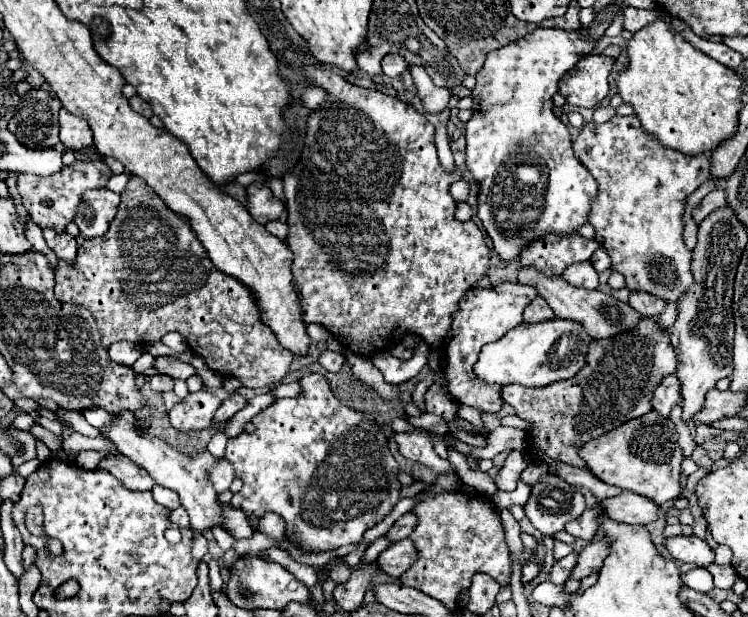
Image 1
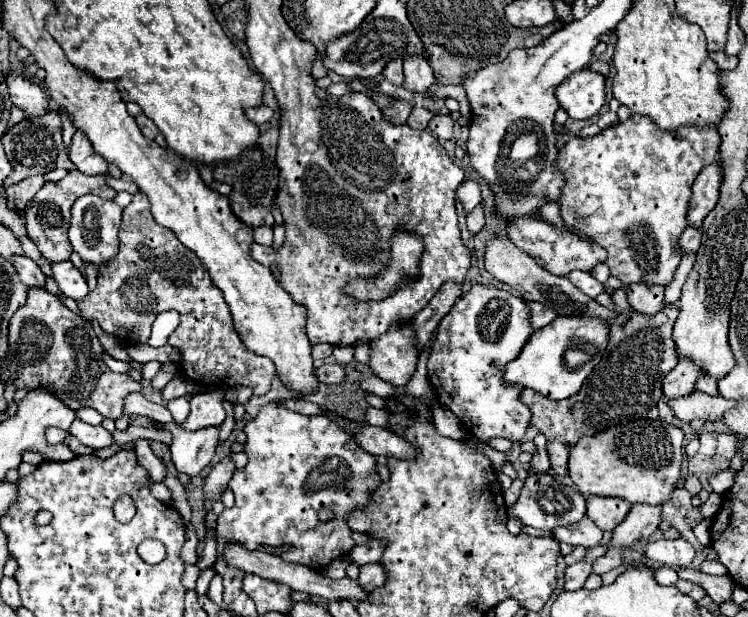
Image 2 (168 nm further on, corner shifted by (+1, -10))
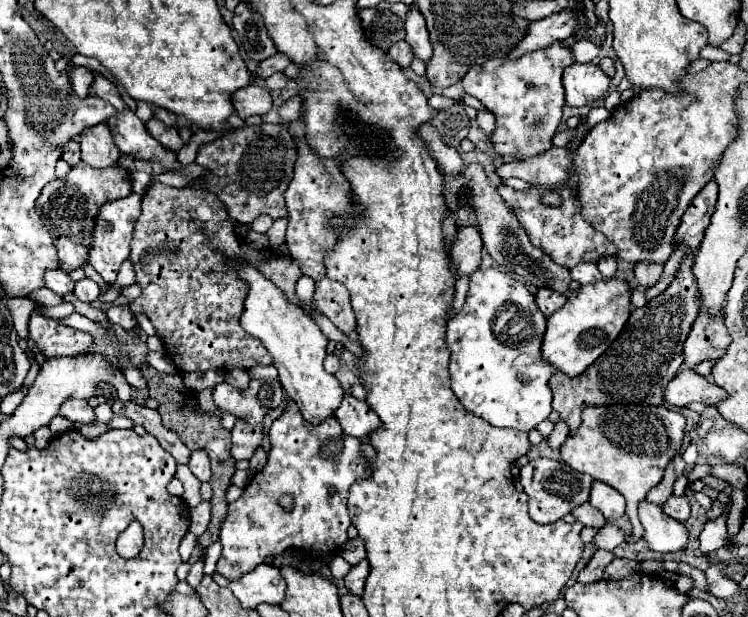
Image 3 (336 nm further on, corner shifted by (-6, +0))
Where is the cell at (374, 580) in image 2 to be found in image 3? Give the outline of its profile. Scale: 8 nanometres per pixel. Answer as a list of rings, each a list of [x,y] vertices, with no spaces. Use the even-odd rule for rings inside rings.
[[[362,560],[360,564],[356,564],[356,566],[346,574],[346,578],[344,578],[344,586],[346,586],[352,594],[362,596],[364,582],[366,582],[366,578],[368,578],[368,570],[370,570],[368,560]]]

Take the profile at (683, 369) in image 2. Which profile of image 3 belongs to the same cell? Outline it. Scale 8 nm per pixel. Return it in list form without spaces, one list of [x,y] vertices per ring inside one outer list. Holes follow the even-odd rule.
[[[700,310],[698,318],[692,324],[692,332],[684,344],[684,366],[694,368],[702,360],[716,360],[724,356],[724,350],[728,346],[730,334],[724,326],[724,316]]]

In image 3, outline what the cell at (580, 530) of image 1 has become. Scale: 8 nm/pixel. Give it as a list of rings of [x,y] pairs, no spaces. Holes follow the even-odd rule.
[[[588,502],[576,506],[576,508],[572,510],[572,516],[574,516],[578,522],[582,522],[584,526],[592,526],[592,528],[602,528],[602,526],[606,526],[606,518],[604,518],[596,508],[592,508]]]

